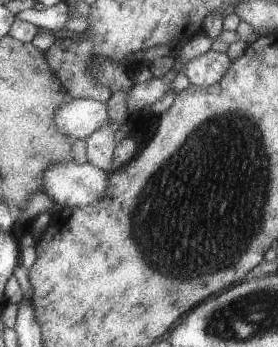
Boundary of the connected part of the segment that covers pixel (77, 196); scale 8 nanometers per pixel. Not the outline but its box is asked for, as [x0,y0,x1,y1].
[43,164,109,208]

